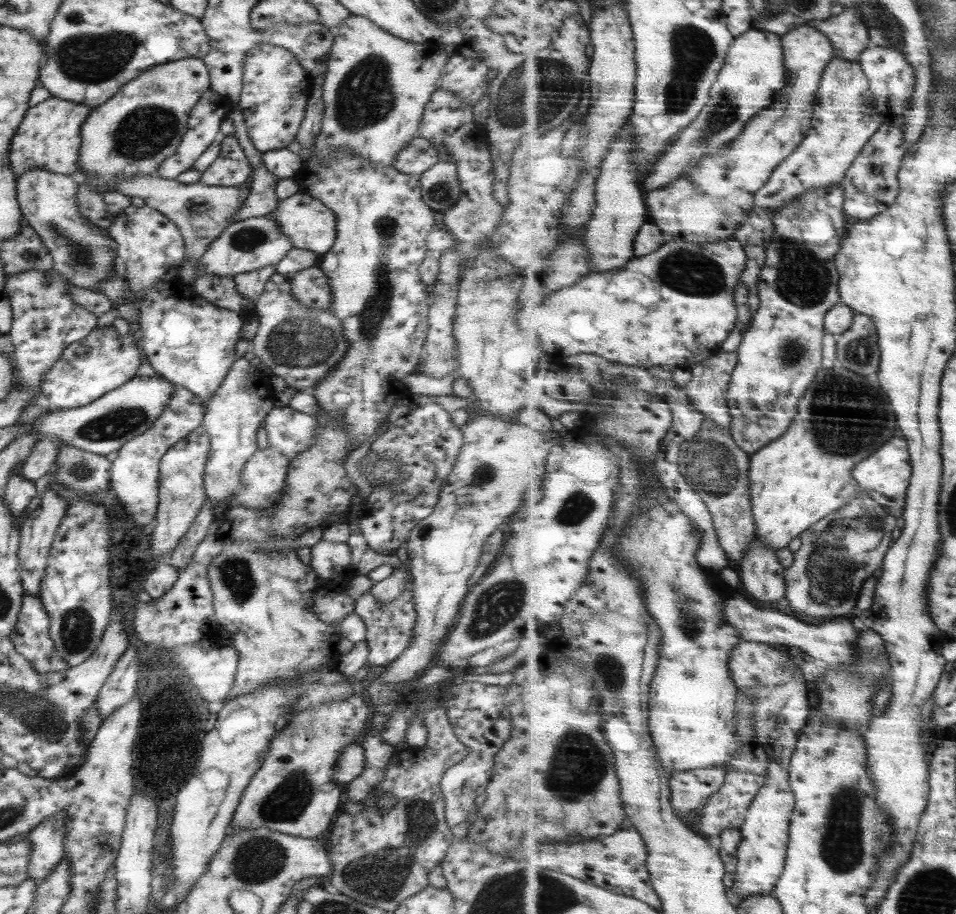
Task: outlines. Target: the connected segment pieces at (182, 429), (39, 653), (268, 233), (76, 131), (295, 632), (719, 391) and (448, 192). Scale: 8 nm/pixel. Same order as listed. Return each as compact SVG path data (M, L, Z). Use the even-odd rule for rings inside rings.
M175 385L173 395L167 408L156 419L154 426L138 437L128 440L118 450L118 457L111 462L111 482L109 487L114 490L116 498L123 504L124 512L130 516L135 526L150 528L154 523L159 503L159 462L164 453L189 432L203 424L205 415L204 402L193 392L182 386Z
M38 594L23 595L16 626L8 638L15 649L32 663L36 672L51 677L70 666L55 650L54 641L50 638L48 615Z
M264 216L248 218L232 223L208 246L208 249L199 258L200 262L196 266L196 271L200 277L206 273L224 277L238 275L242 272L252 272L266 268L266 266L275 266L292 249L295 249L294 245L280 231L276 221Z
M52 96L36 106L29 106L9 144L8 160L15 177L19 178L20 174L33 168L43 168L56 174L72 174L78 167L81 126L91 112L92 108L86 108L83 104Z
M315 526L310 532L289 542L287 548L277 546L273 552L260 551L259 548L253 550L249 544L224 544L222 552L212 560L207 575L213 592L215 619L221 630L232 634L233 647L239 656L236 682L219 706L236 699L238 695L254 693L266 683L286 681L287 677L319 668L327 664L333 650L337 650L340 636L334 627L320 620L315 612L306 612L304 602L286 602L268 586L272 574L292 578L292 582L300 584L302 596L310 596L310 602L313 602L319 585L318 576L310 565L300 561L296 549L314 546L323 538L323 529L322 526Z
M721 351L693 367L693 381L684 387L697 410L713 418L722 428L733 426L728 393L738 364L737 351Z
M438 161L418 176L423 202L436 214L435 228L445 229L444 215L458 202L461 184L457 166L447 161Z

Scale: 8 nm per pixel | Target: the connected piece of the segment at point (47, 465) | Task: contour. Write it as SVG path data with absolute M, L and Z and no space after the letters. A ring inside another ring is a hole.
M40 437L31 450L30 456L21 466L21 476L26 480L30 479L30 482L35 484L41 476L44 476L51 470L56 462L59 448L58 440Z

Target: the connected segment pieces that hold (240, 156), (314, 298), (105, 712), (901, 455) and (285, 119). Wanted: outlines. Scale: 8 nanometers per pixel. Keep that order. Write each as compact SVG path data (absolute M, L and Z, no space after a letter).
M234 135L222 140L217 158L201 173L199 182L208 186L236 187L252 176L253 169Z
M320 266L303 269L289 277L291 293L308 308L328 309L331 303L331 288L328 286L328 277Z
M129 645L125 654L114 665L106 683L102 685L98 702L96 702L102 720L124 707L124 704L130 703L130 700L136 694L139 672L138 657L136 656L136 647Z
M901 434L888 441L878 452L870 458L863 460L856 468L856 480L865 492L880 504L883 504L888 512L899 516L905 516L907 511L908 489L912 477L915 474L915 465L911 457L911 447L908 440Z
M259 44L248 51L237 106L242 111L250 140L257 150L264 153L287 148L305 117L311 89L310 76L289 50L275 44Z

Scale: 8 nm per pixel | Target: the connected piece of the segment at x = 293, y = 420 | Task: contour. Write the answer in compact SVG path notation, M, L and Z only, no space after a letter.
M288 405L271 408L264 419L269 450L283 454L291 461L315 441L317 424L312 415L298 412Z

